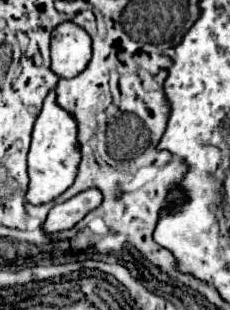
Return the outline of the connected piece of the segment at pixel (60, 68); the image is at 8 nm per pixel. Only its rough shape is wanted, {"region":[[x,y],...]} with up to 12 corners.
{"region":[[73,22],[51,34],[51,70],[77,76],[91,60],[91,38]]}

